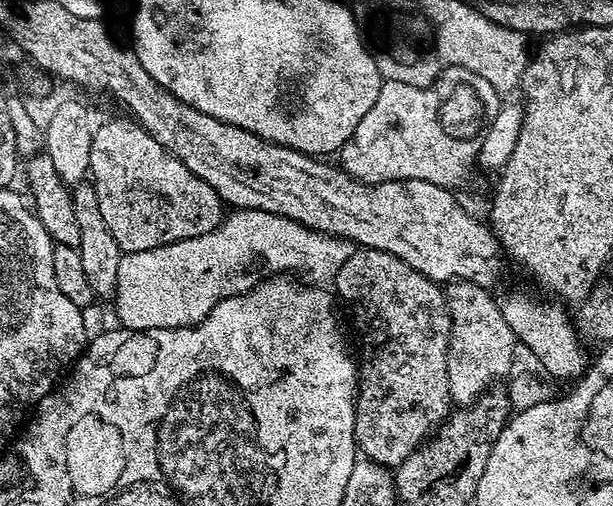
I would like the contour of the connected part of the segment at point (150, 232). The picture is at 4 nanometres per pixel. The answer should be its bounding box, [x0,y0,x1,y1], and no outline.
[90,120,226,254]

